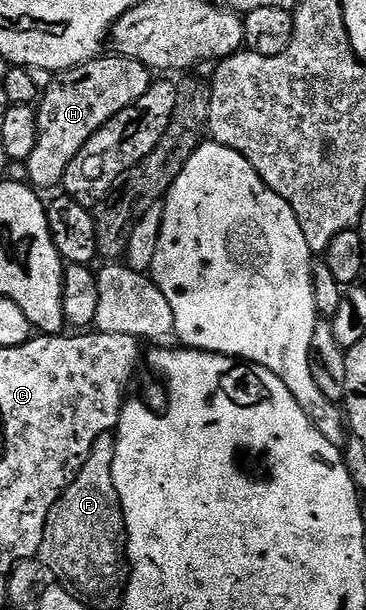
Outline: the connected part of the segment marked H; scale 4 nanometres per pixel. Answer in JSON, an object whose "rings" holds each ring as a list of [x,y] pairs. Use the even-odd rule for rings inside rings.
{"rings":[[[100,55],[93,61],[64,69],[52,80],[56,81],[48,89],[42,90],[35,118],[37,132],[25,162],[26,180],[36,190],[44,191],[43,189],[51,189],[54,185],[58,186],[69,163],[73,163],[87,140],[102,125],[109,123],[113,115],[137,103],[137,99],[141,99],[141,95],[149,91],[153,83],[152,70],[128,57],[110,56]]]}

